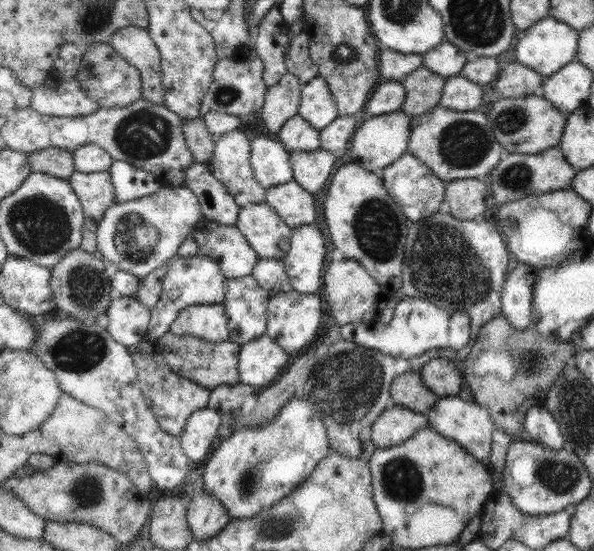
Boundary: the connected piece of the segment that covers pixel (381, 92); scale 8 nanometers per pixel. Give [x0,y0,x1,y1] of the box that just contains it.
[364,80,406,116]

